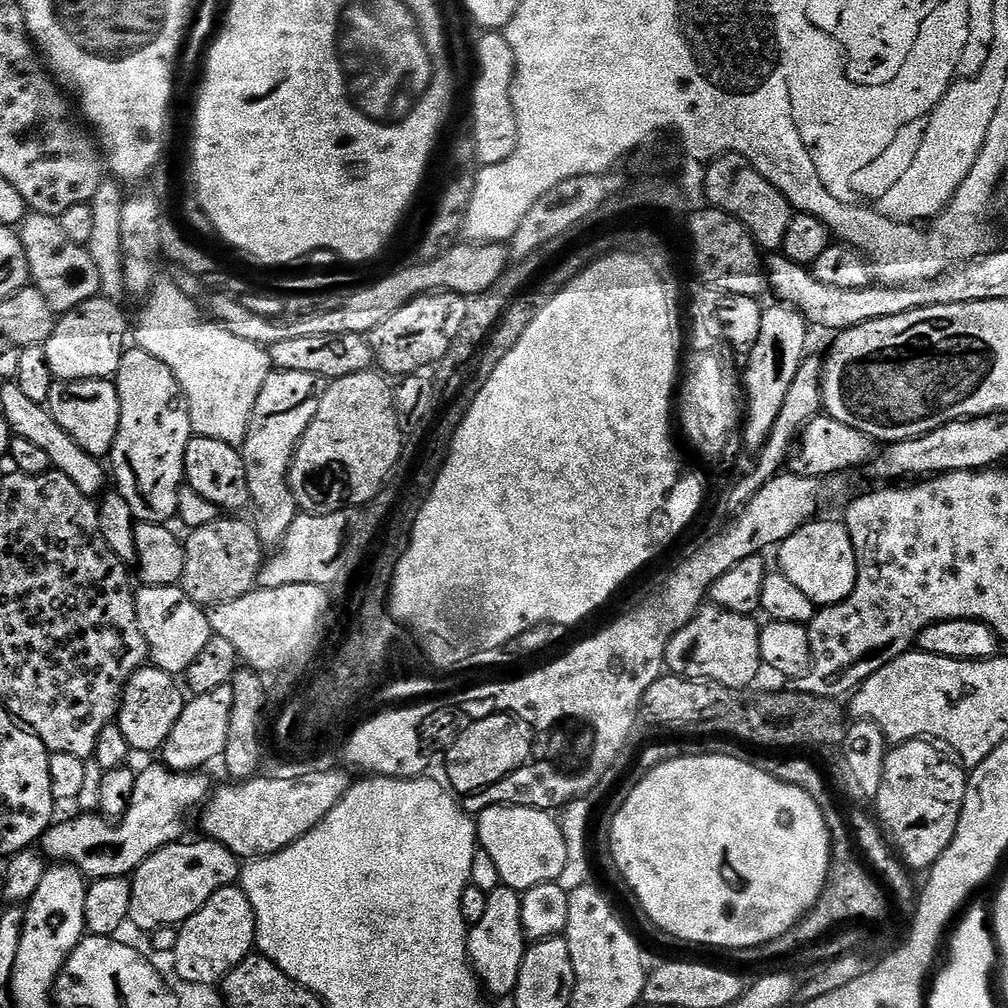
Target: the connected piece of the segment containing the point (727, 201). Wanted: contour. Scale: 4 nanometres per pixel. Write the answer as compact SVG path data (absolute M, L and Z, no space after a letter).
M725 154L716 157L707 165L704 172L704 192L708 195L707 203L714 208L721 208L726 214L738 218L746 230L755 238L764 250L780 250L784 247L786 226L794 211L792 203L771 184L746 158Z

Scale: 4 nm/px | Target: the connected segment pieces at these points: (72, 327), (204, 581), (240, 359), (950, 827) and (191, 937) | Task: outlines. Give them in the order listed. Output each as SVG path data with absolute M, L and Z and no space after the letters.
M101 294L93 300L82 302L82 306L63 313L57 319L50 338L43 344L46 350L46 360L50 362L50 370L55 379L85 380L86 378L98 378L99 380L106 380L115 377L126 351L124 339L127 336L129 339L130 336L130 320L124 317L124 312L119 308L120 306L117 301L109 300L107 296Z
M217 518L206 526L198 526L187 533L183 541L186 566L182 587L195 604L211 606L234 602L257 587L260 570L266 559L256 529L247 519Z
M159 279L152 287L143 301L140 317L134 320L135 347L146 350L146 354L154 354L158 362L170 366L188 399L195 435L243 445L262 382L266 382L269 372L273 371L269 349L238 338L238 334L232 334L211 318L203 320L197 301L184 294L173 280L164 279Z
M927 739L907 740L905 744L895 745L884 759L882 786L874 798L874 812L879 823L890 837L900 859L916 874L932 868L934 862L942 858L946 846L950 846L954 830L958 830L958 818L962 814L962 802L966 798L968 776L965 769L955 759L947 760L939 750L941 751L935 743Z
M238 886L220 888L186 923L179 925L172 964L188 983L219 985L256 948L256 919L250 898Z

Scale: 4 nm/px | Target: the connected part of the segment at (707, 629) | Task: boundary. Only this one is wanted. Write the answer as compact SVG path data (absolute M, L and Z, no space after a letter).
M704 606L697 611L696 617L682 630L672 635L668 642L668 649L664 655L664 663L667 671L674 676L685 676L686 678L706 678L710 682L722 682L722 686L733 690L748 688L756 680L756 675L762 672L762 661L760 658L760 630L761 625L755 624L752 616L734 614L725 608L715 606Z

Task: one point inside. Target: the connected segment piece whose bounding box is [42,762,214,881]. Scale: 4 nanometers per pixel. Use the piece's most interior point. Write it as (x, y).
(96, 846)

